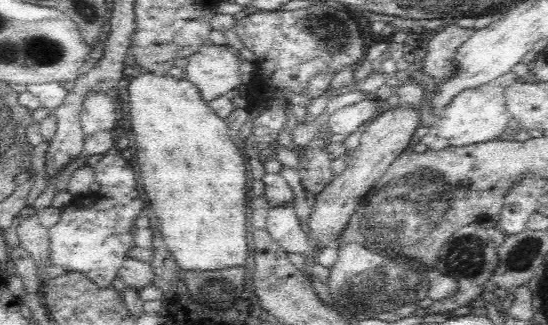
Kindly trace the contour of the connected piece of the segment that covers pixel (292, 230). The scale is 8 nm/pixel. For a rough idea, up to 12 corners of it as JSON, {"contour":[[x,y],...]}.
{"contour":[[293,201],[269,211],[266,229],[287,253],[314,255]]}

